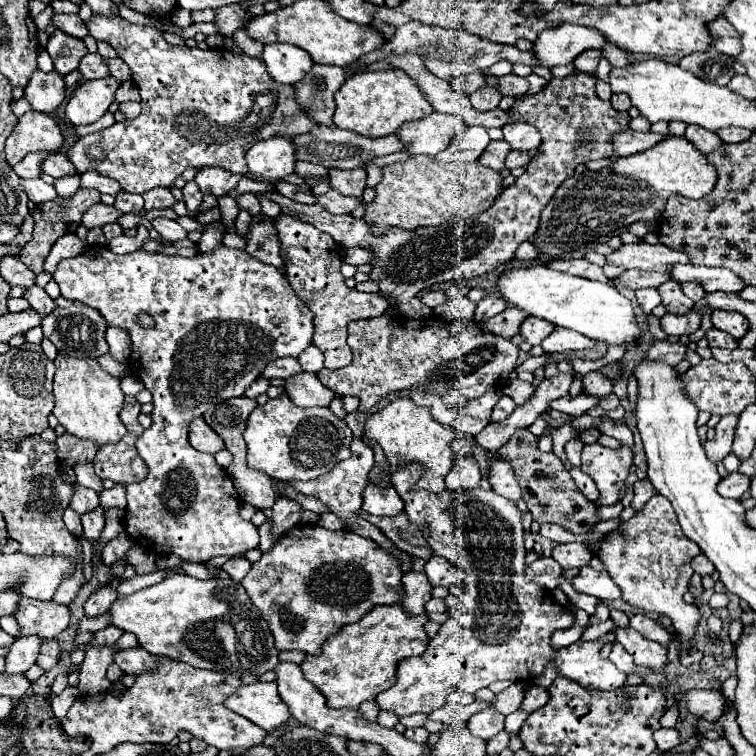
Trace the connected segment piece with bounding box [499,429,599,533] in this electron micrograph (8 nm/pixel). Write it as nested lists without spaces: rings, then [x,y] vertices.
[[[517,429],[509,443],[499,449],[499,453],[505,455],[515,469],[515,477],[523,491],[523,501],[527,503],[533,521],[541,525],[555,523],[571,533],[589,533],[597,525],[597,507],[587,501],[587,497],[577,489],[569,471],[565,471],[563,463],[557,459],[555,453],[539,451],[537,437],[529,429]]]

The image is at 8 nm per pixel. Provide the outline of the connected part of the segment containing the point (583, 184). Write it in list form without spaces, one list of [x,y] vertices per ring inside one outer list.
[[[669,135],[643,153],[617,159],[607,169],[585,171],[565,181],[555,191],[551,203],[547,203],[547,207],[541,211],[541,223],[533,237],[533,245],[547,259],[561,259],[579,245],[615,235],[635,221],[659,219],[671,195],[701,199],[711,193],[715,183],[717,171],[711,163],[707,163],[707,157],[699,153],[685,137]]]

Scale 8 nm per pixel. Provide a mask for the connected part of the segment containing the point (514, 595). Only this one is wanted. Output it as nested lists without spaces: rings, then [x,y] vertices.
[[[407,463],[407,467],[399,467],[395,475],[391,475],[393,489],[401,495],[405,501],[405,513],[411,519],[411,523],[419,525],[423,537],[427,539],[433,555],[439,555],[465,573],[465,593],[459,597],[457,607],[449,611],[447,621],[441,625],[437,637],[433,637],[425,649],[423,655],[403,659],[397,667],[397,679],[395,685],[387,691],[377,695],[377,703],[385,711],[393,711],[395,715],[413,715],[413,713],[431,713],[445,705],[445,699],[453,691],[465,691],[475,693],[483,687],[489,687],[493,681],[509,679],[509,681],[529,681],[543,673],[543,667],[547,661],[555,659],[559,673],[577,681],[583,687],[589,689],[615,689],[625,683],[623,671],[619,671],[615,665],[609,663],[609,659],[599,657],[599,649],[603,647],[601,641],[577,641],[567,649],[553,649],[551,647],[551,635],[557,629],[569,629],[575,623],[575,615],[571,609],[561,607],[559,603],[553,603],[553,597],[549,591],[539,587],[537,583],[527,581],[525,577],[525,553],[523,553],[523,525],[521,525],[521,511],[519,507],[497,495],[495,491],[485,491],[481,487],[475,487],[475,491],[441,491],[439,495],[415,489],[415,483],[419,481],[419,475],[423,473],[423,467],[415,467],[413,463]]]

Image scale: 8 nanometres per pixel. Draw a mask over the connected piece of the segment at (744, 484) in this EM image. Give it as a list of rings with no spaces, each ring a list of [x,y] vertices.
[[[729,473],[725,479],[721,479],[719,483],[719,493],[723,497],[731,497],[731,499],[739,499],[745,491],[749,491],[751,487],[751,477],[747,475],[741,475],[741,473]]]

